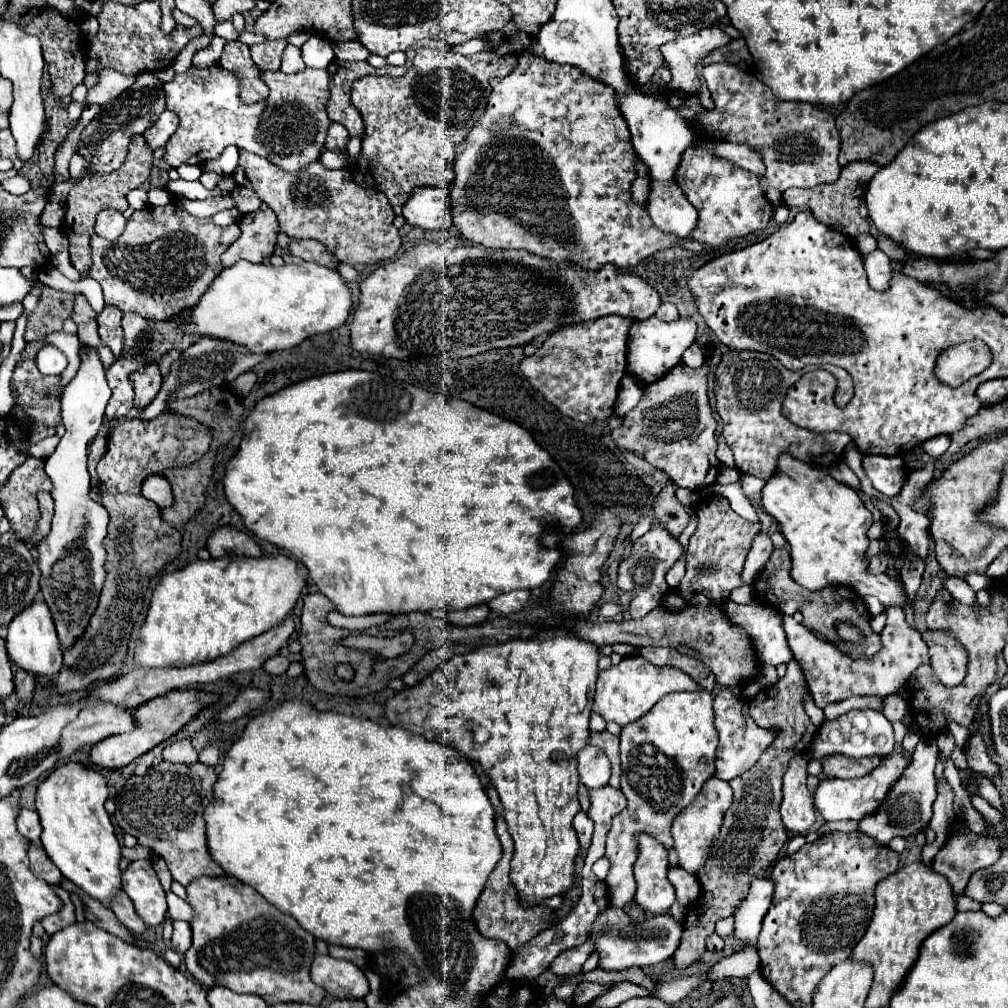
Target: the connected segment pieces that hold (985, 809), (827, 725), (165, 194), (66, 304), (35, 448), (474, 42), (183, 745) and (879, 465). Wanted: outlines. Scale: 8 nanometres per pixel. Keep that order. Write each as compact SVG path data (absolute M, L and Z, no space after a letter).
M969 793L969 797L971 797L971 805L973 805L985 819L989 819L989 821L999 821L999 819L1001 819L999 811L997 811L995 807L991 807L983 797L979 797L979 795L975 795L975 793Z
M849 711L833 721L825 721L809 747L811 757L825 759L829 755L849 755L849 757L867 757L867 755L879 755L885 757L893 751L893 729L887 717L881 711Z
M166 186L152 189L147 194L148 203L151 207L165 206L174 202L174 196L168 191Z
M45 287L39 307L31 313L27 331L25 331L25 341L37 341L45 337L47 333L59 331L63 327L63 321L71 317L75 305L75 296L71 293L59 295L53 292L55 289Z
M53 435L53 437L41 439L41 441L37 441L37 443L29 443L29 455L33 455L33 457L41 457L41 459L47 459L47 457L55 451L57 441L59 441L59 437Z
M472 39L459 45L453 45L449 51L453 53L460 53L463 55L470 55L491 49L489 41L486 39Z
M181 739L163 749L163 759L171 763L195 763L197 751L191 745L191 739Z
M865 455L863 469L871 479L873 487L883 495L897 495L905 485L907 473L901 457L885 457L885 455Z

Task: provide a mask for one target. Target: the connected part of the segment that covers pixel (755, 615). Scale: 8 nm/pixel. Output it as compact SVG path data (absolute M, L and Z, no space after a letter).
M731 599L721 603L725 611L729 611L729 619L737 623L737 627L745 629L753 641L757 661L761 667L779 665L793 659L791 649L787 645L787 637L783 631L781 615L775 607L769 605L737 605Z

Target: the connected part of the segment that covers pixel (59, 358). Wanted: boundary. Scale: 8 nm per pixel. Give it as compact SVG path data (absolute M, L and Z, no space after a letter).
M43 347L37 353L35 363L43 375L61 375L67 367L67 357L55 347Z

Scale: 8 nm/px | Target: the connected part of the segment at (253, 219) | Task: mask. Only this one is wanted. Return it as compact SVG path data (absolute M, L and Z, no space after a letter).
M263 205L255 213L243 215L237 225L241 229L241 237L221 255L223 269L231 267L239 259L251 263L263 263L265 257L273 255L273 249L277 245L279 221L267 205Z

